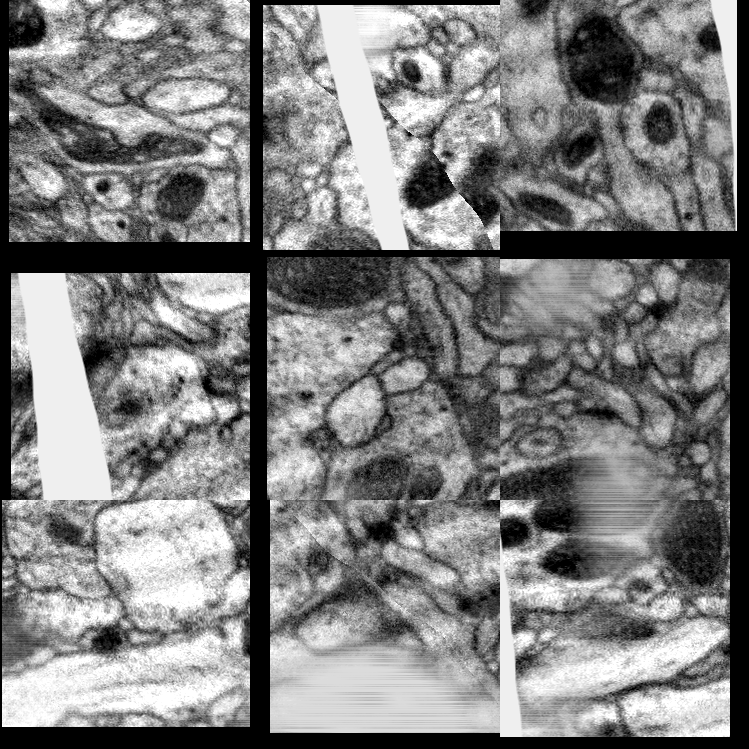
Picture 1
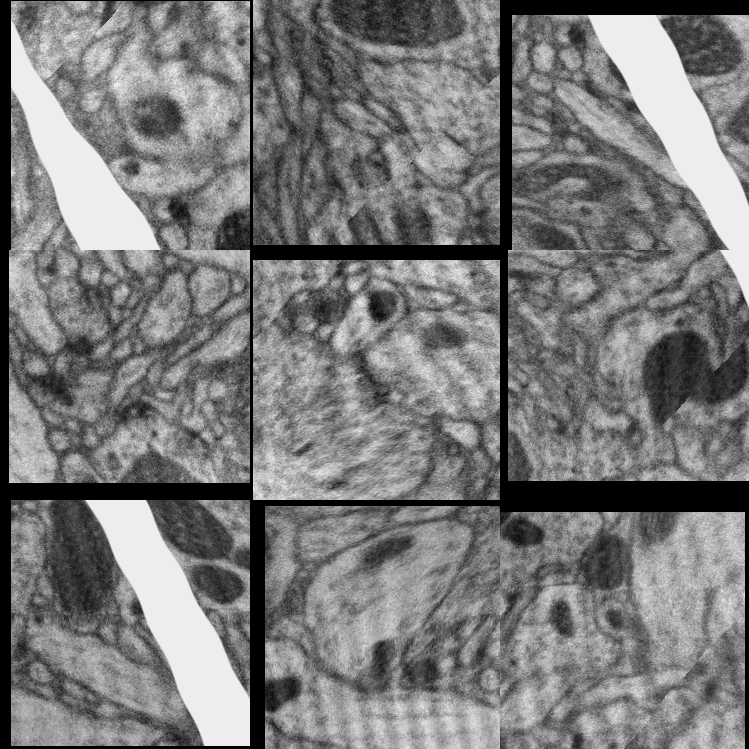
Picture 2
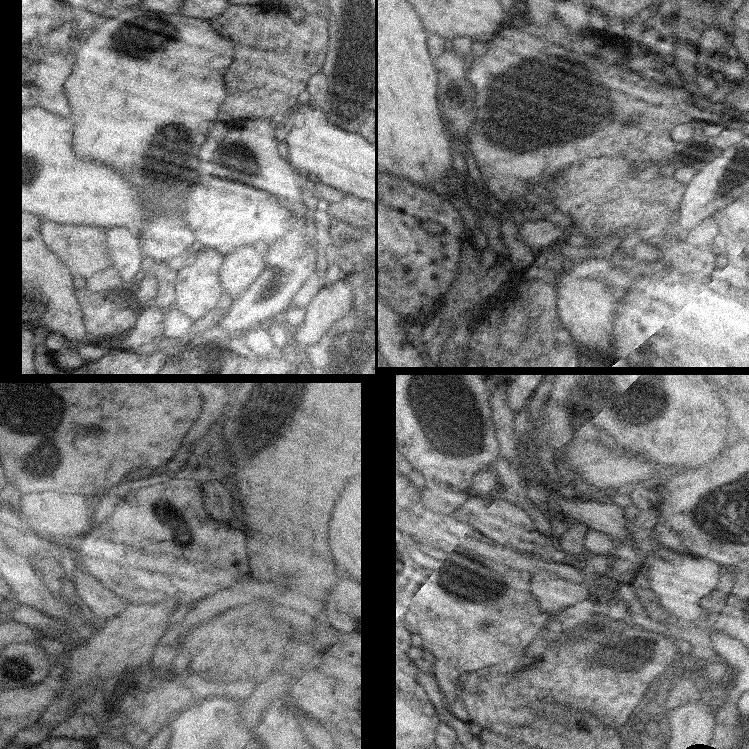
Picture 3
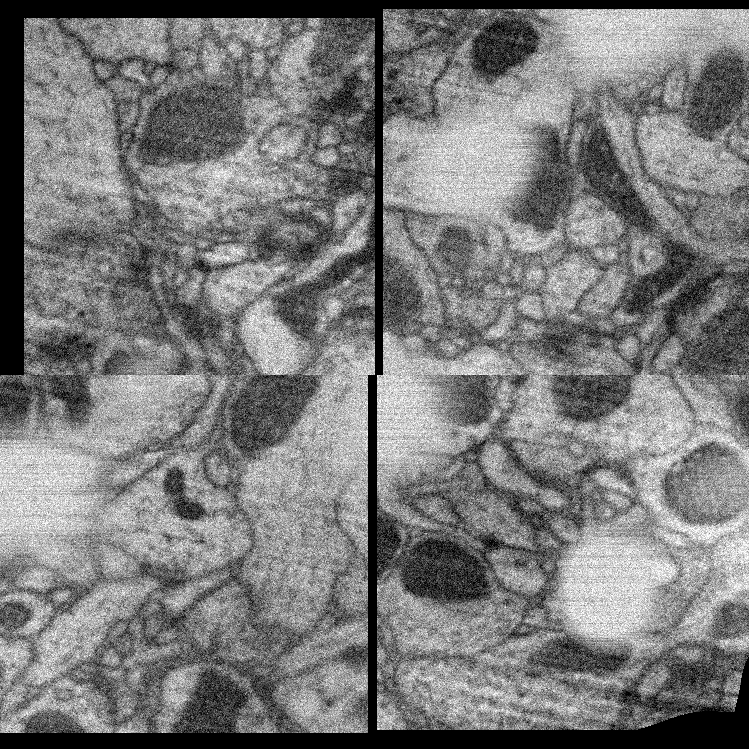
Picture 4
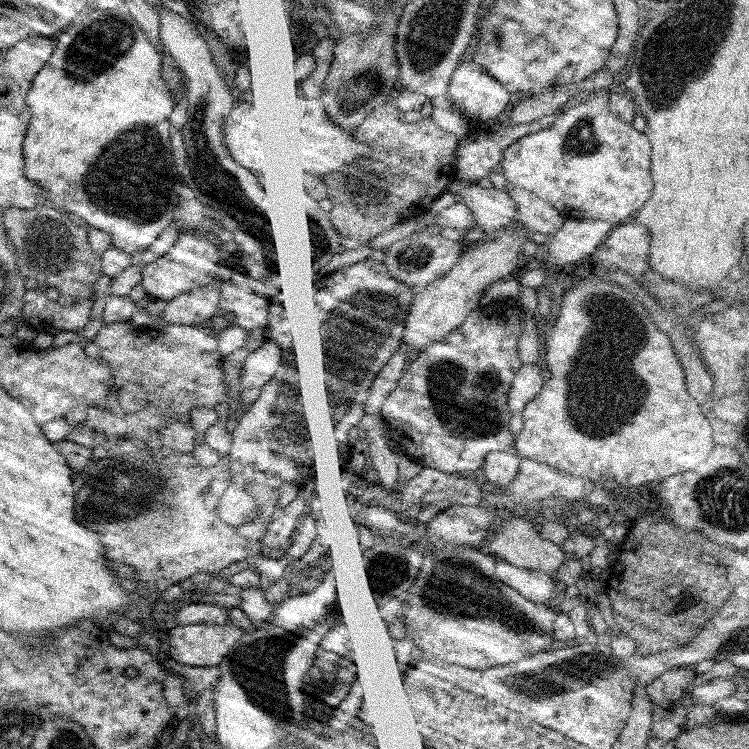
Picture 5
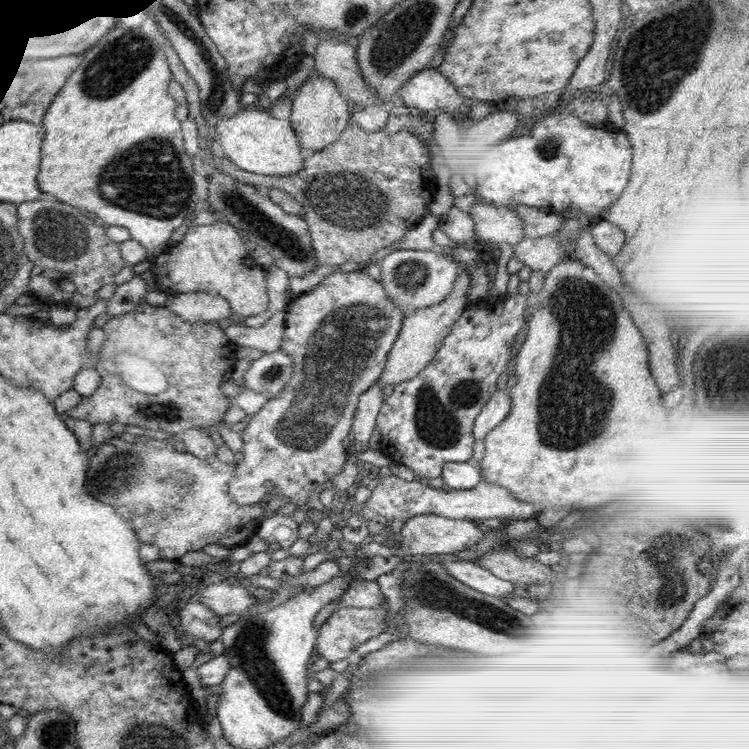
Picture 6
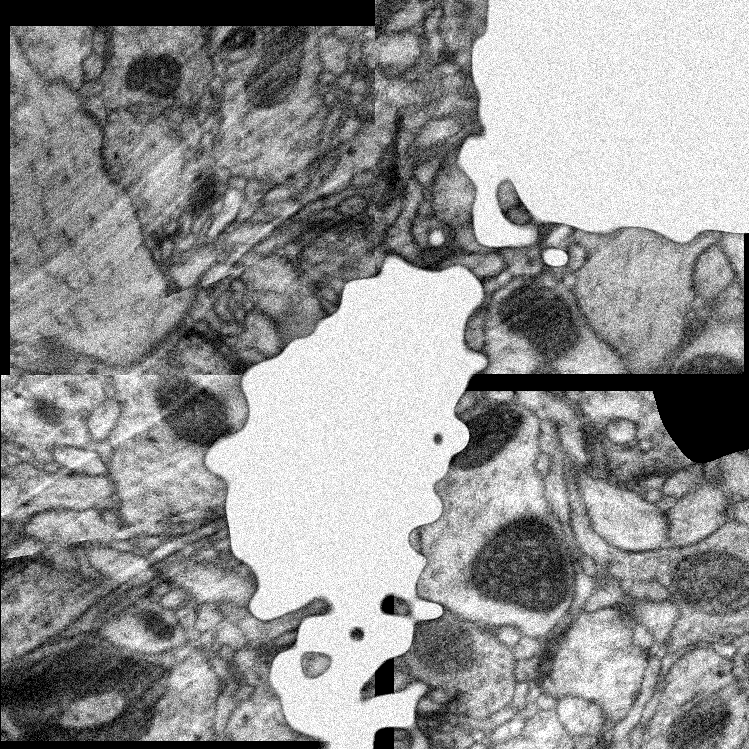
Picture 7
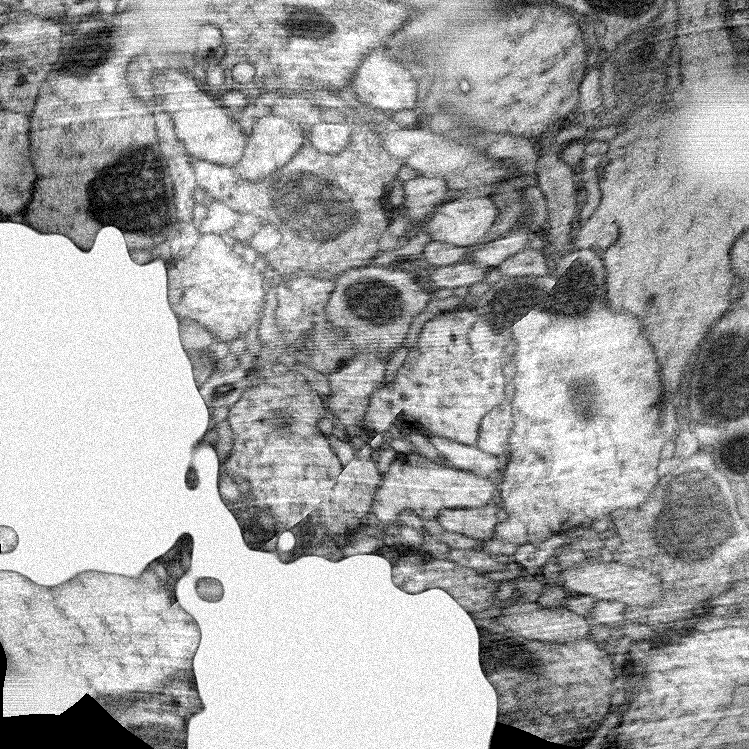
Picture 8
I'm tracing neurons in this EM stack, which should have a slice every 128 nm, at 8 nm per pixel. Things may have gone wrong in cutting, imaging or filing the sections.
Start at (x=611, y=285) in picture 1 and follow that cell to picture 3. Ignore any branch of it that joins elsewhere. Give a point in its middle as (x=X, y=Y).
(x=142, y=97)

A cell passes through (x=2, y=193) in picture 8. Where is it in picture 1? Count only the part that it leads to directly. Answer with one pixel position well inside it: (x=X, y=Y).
(x=171, y=682)

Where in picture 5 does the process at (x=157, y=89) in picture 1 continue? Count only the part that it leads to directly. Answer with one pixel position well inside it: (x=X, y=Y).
(x=537, y=586)

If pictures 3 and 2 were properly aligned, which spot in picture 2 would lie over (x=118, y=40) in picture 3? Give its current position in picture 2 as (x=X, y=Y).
(x=341, y=574)

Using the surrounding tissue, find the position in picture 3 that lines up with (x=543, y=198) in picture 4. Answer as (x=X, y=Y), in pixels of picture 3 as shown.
(x=179, y=197)

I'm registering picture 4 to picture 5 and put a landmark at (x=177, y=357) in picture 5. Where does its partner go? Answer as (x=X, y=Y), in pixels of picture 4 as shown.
(x=578, y=361)

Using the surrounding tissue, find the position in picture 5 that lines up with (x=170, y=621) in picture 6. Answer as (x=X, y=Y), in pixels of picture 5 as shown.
(x=170, y=645)

